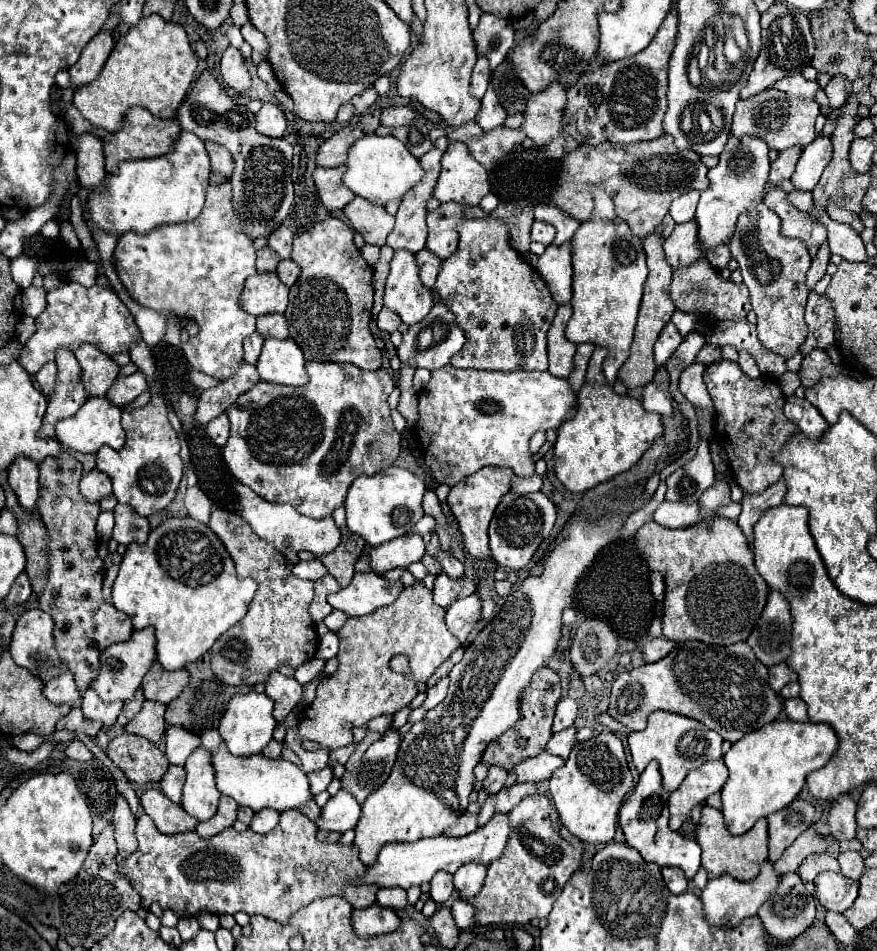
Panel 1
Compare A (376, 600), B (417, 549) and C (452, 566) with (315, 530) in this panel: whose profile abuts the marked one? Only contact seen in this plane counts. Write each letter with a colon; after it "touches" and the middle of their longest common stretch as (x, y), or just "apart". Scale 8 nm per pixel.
A: apart
B: apart
C: apart

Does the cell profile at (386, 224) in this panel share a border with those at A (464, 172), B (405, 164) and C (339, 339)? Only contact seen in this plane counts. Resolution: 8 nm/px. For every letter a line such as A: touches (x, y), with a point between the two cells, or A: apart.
A: apart
B: touches (369, 200)
C: touches (350, 227)

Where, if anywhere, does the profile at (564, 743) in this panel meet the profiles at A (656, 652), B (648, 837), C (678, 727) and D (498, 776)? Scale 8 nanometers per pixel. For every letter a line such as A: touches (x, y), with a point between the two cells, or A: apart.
A: apart
B: apart
C: apart
D: apart

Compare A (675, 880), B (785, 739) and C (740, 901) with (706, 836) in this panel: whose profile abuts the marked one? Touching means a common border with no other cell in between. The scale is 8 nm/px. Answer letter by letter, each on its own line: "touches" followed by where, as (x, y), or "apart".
A: apart
B: touches (740, 834)
C: touches (740, 880)

